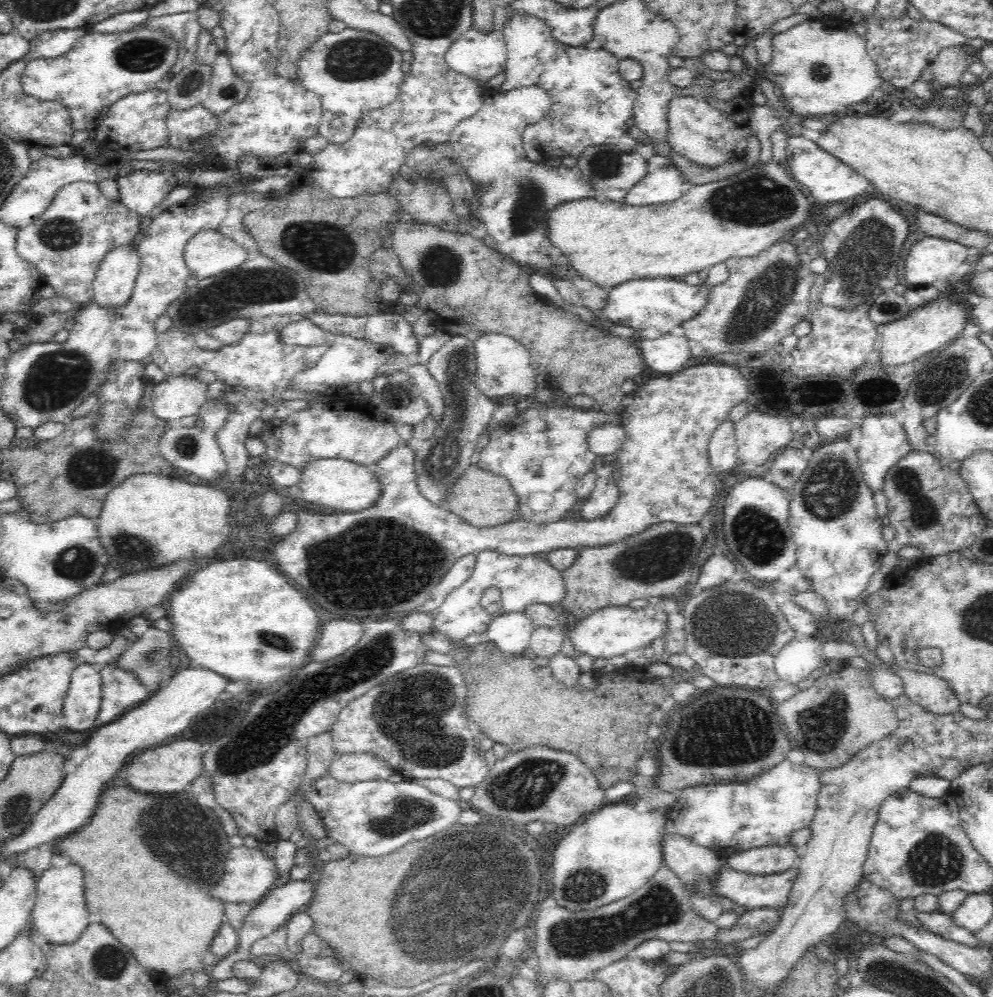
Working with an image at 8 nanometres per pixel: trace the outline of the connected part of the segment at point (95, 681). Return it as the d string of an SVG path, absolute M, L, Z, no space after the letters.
M91 665L77 666L63 700L62 712L67 728L82 732L92 728L100 710L101 676Z

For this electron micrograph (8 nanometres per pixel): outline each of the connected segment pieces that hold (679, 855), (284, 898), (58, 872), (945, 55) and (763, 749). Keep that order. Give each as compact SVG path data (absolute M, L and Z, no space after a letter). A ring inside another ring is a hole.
M666 832L663 840L663 865L676 872L680 883L689 892L689 898L696 894L707 898L710 902L711 900L716 901L720 905L722 913L738 910L736 903L727 897L720 897L716 893L716 879L718 879L720 869L727 866L727 861L722 853L700 847L688 839Z
M288 880L284 885L277 884L270 892L268 892L260 901L256 902L255 908L252 908L243 919L242 928L237 930L239 936L239 944L235 953L224 957L218 964L208 968L208 974L212 981L226 980L232 978L232 965L234 962L249 959L252 957L252 946L272 934L278 926L284 925L296 912L305 909L313 898L314 888L306 880L292 881Z
M61 861L44 870L36 886L36 902L31 913L30 925L50 945L70 945L82 934L88 924L84 889L84 872L80 866Z
M962 47L941 50L931 65L932 82L934 81L936 86L953 86L960 89L960 76L966 72L970 63Z
M711 683L709 686L710 690L708 690L708 692L700 694L700 696L698 696L698 698L694 698L692 702L688 701L686 708L684 708L684 704L680 704L680 706L672 708L672 710L670 710L670 712L667 714L666 720L663 723L663 734L655 739L657 740L656 759L658 763L658 772L655 775L658 782L655 782L655 784L657 784L656 786L662 789L664 792L679 793L685 788L702 785L703 783L744 784L745 782L748 782L750 778L756 778L759 774L766 772L766 770L770 770L772 766L778 765L779 762L782 762L782 760L786 758L786 752L788 752L788 748L790 748L790 740L786 738L786 734L784 734L784 732L782 732L782 728L780 728L780 722L778 722L778 716L776 716L774 709L776 703L770 706L770 700L768 700L766 696L762 696L762 694L758 694L758 692L750 690L750 688L738 688L738 686L720 686L713 685Z

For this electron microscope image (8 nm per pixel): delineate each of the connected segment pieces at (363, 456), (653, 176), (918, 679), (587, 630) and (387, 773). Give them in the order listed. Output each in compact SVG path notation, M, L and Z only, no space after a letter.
M310 408L280 422L264 422L262 431L256 437L264 443L268 461L300 469L308 462L326 458L338 458L369 467L385 458L396 444L402 442L395 424L388 418L372 420L356 410L342 410L336 414L334 408Z
M674 166L651 168L624 199L627 206L658 206L670 204L682 198L690 190L691 184L683 172Z
M897 667L896 669L896 673L903 680L903 693L913 703L938 716L952 714L959 710L960 701L946 683L946 679L922 671Z
M628 605L609 606L594 611L590 616L573 621L569 624L565 635L570 637L570 643L579 656L590 657L591 660L603 658L607 660L612 656L622 656L628 650L638 650L648 647L653 640L660 638L667 629L668 612L662 605L646 605L641 609L632 609Z
M371 754L334 755L329 774L336 780L345 783L371 780L388 781L395 772L380 757Z

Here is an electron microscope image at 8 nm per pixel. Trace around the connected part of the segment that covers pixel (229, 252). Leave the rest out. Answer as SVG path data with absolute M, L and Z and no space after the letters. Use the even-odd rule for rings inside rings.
M205 230L188 241L183 255L189 274L202 279L242 266L247 253L243 246L222 233Z

